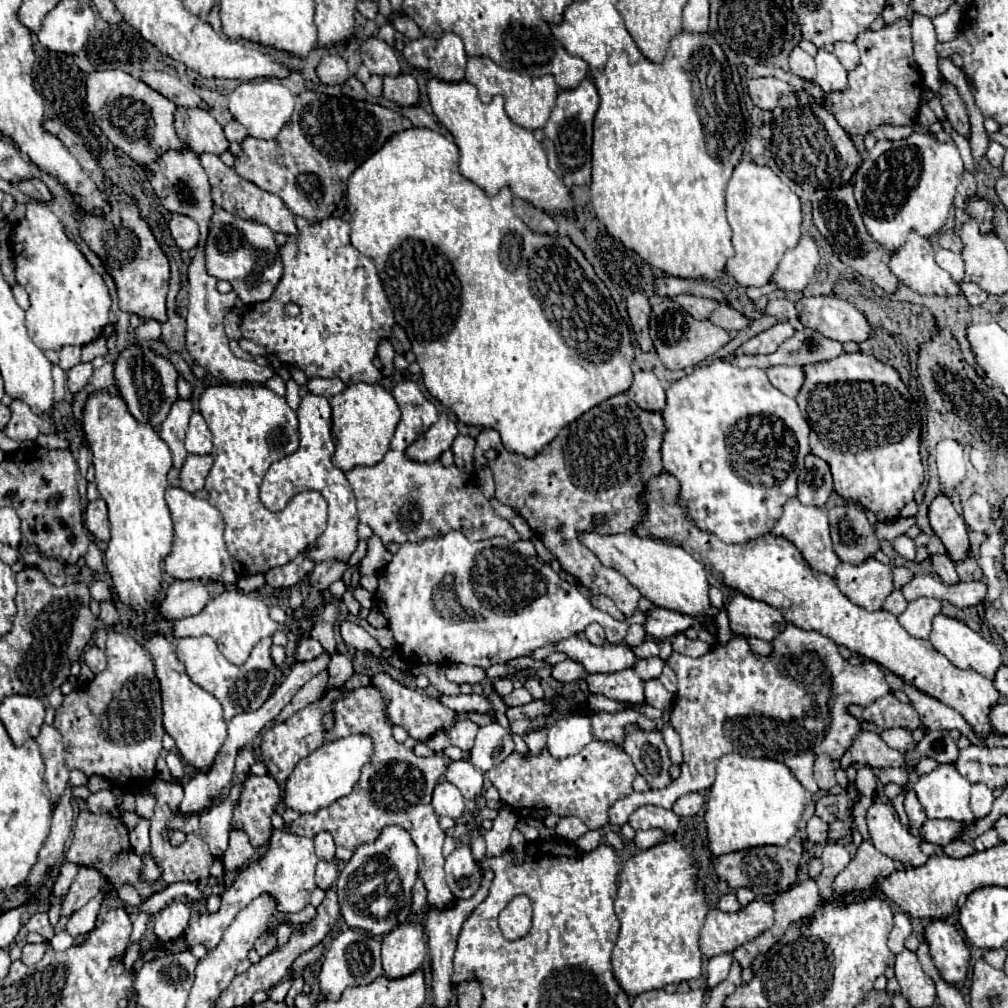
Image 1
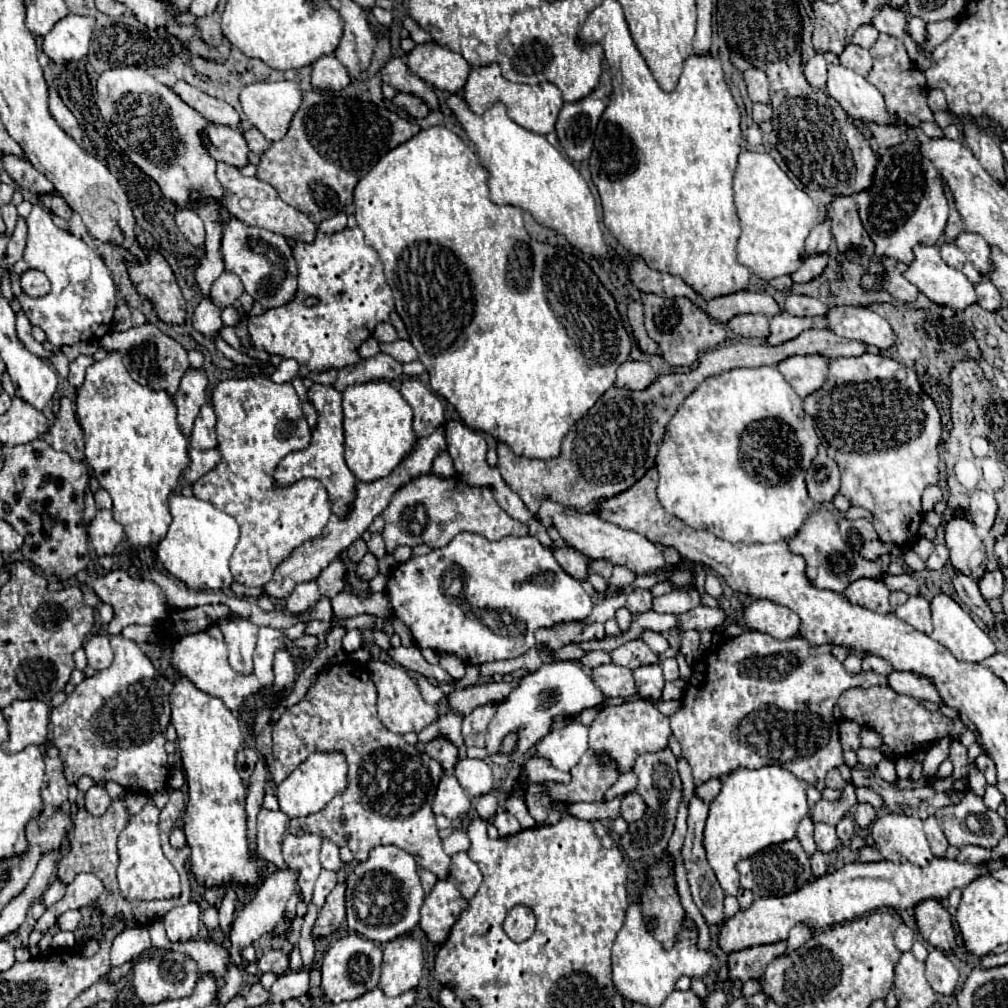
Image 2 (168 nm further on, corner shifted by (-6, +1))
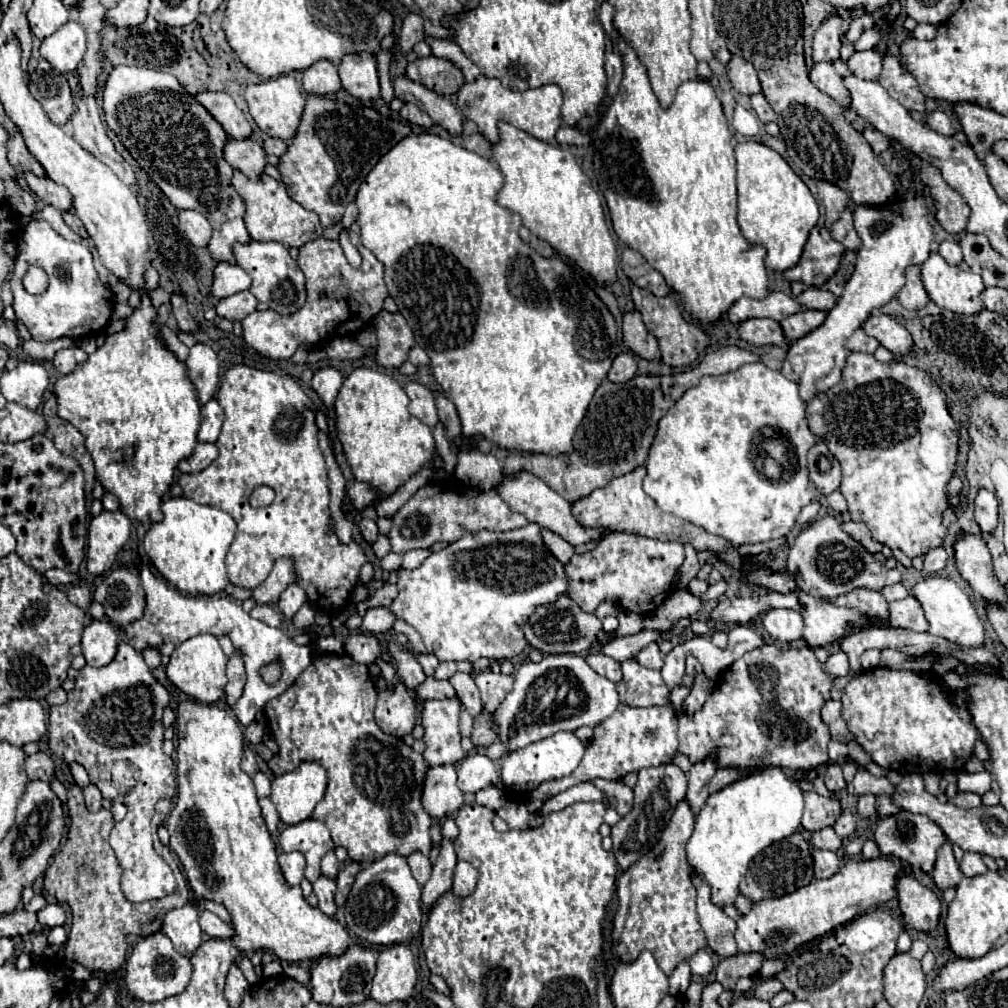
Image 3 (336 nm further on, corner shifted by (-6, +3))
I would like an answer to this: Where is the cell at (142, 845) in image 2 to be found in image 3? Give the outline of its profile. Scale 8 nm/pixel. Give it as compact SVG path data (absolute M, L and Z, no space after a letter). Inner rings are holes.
M120 642L116 658L104 666L104 668L92 668L84 666L78 672L76 686L68 694L68 700L60 706L50 706L48 714L48 746L50 752L62 758L64 762L78 762L86 768L90 782L96 784L102 792L102 798L108 798L112 802L122 802L128 806L128 814L122 822L118 822L110 834L110 846L116 852L116 858L120 860L124 868L122 876L122 892L130 902L144 902L154 898L164 898L176 890L176 880L170 870L170 866L154 852L152 848L152 834L150 834L150 820L154 814L154 804L160 798L172 798L176 794L176 774L174 774L174 762L170 756L162 752L164 742L164 724L162 724L162 710L168 706L168 690L152 676L148 670L142 654L138 654L130 644ZM114 760L128 760L136 770L136 786L130 794L122 796L116 788L110 784L110 766Z

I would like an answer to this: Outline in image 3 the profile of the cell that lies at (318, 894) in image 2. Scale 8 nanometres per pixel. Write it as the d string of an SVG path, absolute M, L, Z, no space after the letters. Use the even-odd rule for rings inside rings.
M320 876L312 886L314 886L314 892L318 896L318 906L322 908L322 912L334 916L336 914L336 902L334 902L336 882L326 878L326 876Z

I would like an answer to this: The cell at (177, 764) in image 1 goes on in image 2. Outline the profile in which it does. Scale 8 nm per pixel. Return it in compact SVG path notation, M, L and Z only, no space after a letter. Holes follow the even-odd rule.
M172 768L170 770L170 778L168 778L168 788L176 790L176 788L182 788L184 784L186 784L186 778L184 778L182 768Z

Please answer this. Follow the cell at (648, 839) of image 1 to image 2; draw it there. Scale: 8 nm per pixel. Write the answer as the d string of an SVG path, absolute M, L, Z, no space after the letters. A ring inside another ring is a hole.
M664 748L660 752L646 752L638 756L634 764L634 774L638 776L638 788L636 792L646 800L648 810L644 818L638 824L632 824L628 832L622 836L622 848L630 860L638 860L644 856L656 856L666 850L668 840L674 830L674 818L676 818L676 808L682 798L682 786L680 786L680 776L676 770L676 758L670 748Z

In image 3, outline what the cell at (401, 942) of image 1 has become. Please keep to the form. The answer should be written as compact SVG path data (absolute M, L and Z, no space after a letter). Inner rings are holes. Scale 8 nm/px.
M396 944L380 952L376 962L376 976L372 980L370 996L380 1004L406 1000L414 994L416 962L408 946Z

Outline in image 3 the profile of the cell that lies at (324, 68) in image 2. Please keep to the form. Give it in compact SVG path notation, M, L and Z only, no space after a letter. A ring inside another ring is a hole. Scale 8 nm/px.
M320 60L302 72L302 86L308 94L318 94L318 96L338 92L342 88L338 78L338 68L328 60Z

